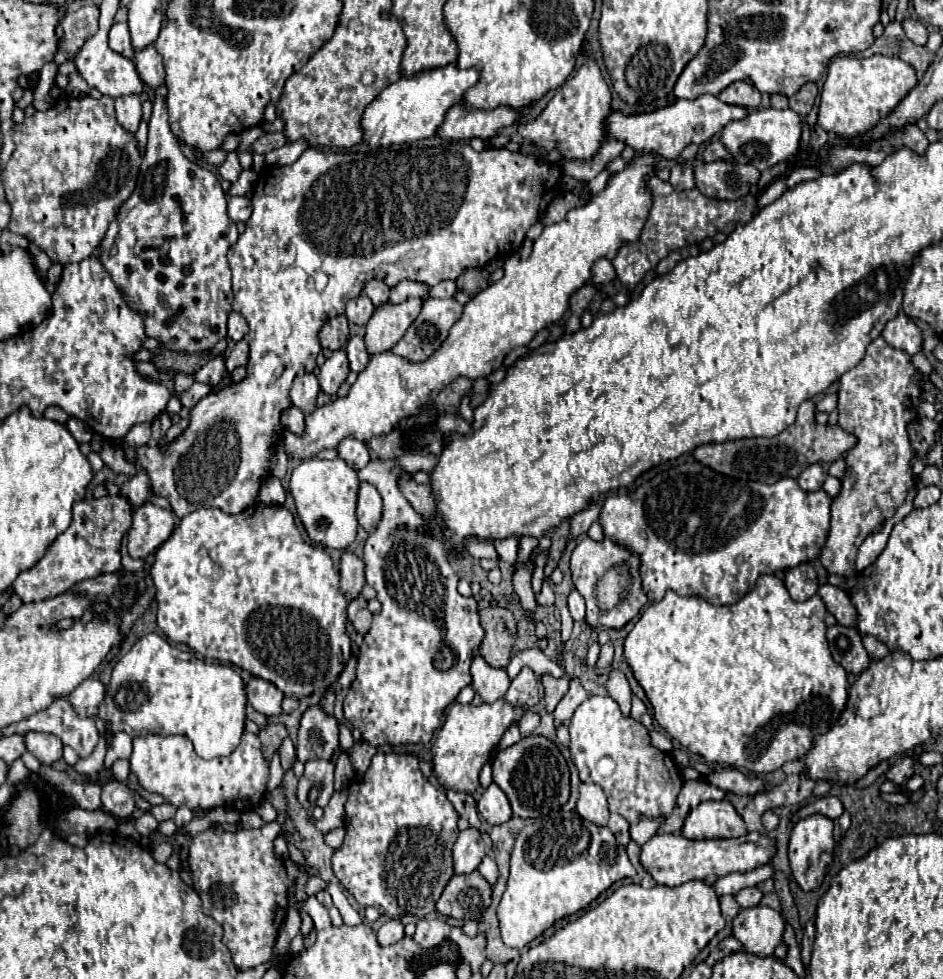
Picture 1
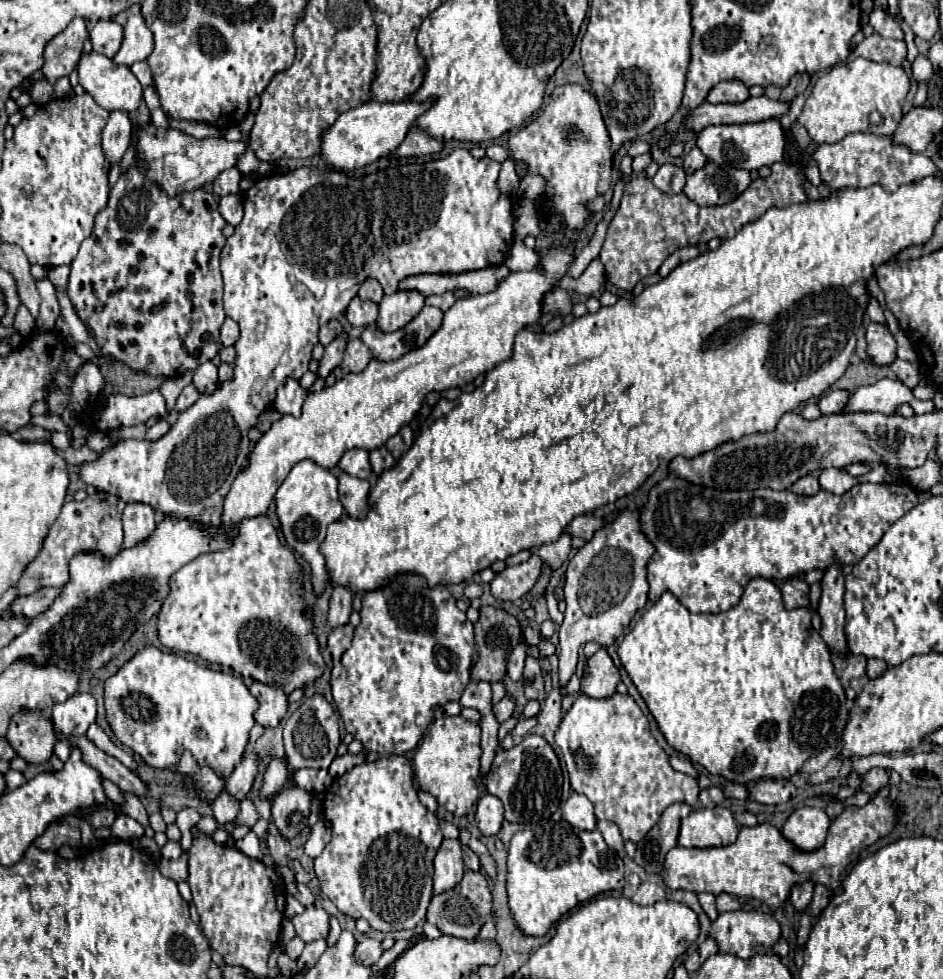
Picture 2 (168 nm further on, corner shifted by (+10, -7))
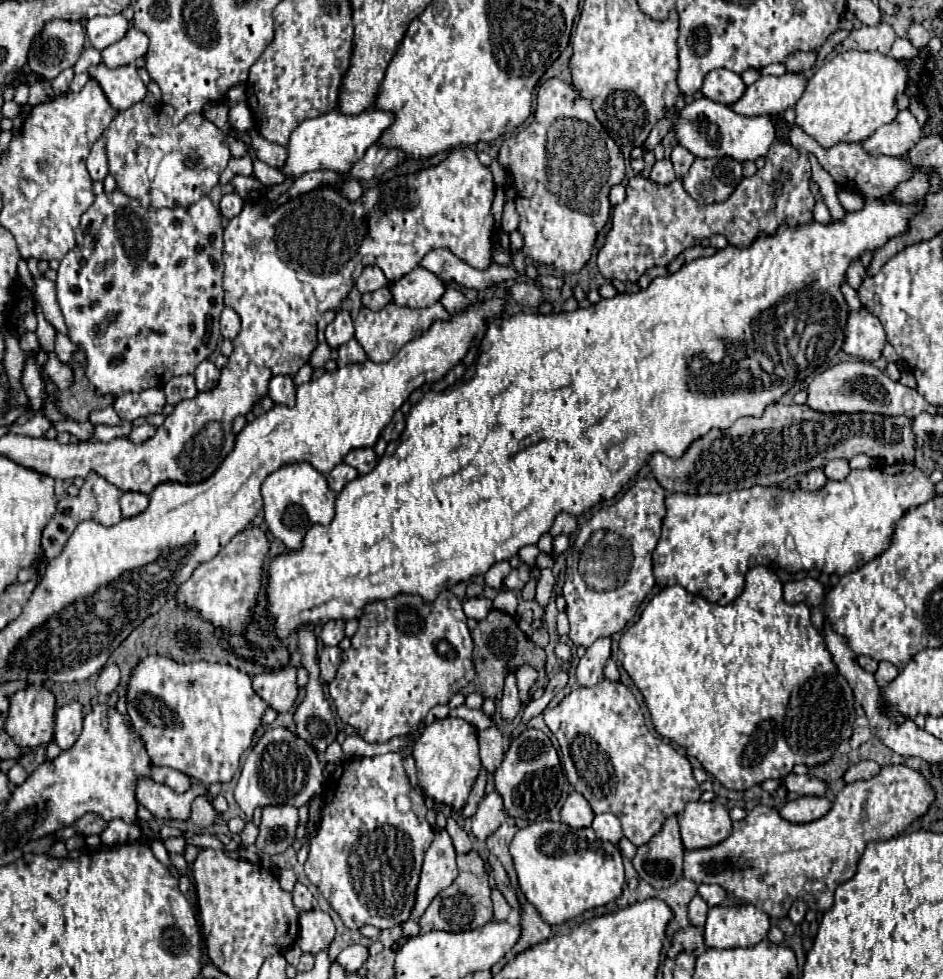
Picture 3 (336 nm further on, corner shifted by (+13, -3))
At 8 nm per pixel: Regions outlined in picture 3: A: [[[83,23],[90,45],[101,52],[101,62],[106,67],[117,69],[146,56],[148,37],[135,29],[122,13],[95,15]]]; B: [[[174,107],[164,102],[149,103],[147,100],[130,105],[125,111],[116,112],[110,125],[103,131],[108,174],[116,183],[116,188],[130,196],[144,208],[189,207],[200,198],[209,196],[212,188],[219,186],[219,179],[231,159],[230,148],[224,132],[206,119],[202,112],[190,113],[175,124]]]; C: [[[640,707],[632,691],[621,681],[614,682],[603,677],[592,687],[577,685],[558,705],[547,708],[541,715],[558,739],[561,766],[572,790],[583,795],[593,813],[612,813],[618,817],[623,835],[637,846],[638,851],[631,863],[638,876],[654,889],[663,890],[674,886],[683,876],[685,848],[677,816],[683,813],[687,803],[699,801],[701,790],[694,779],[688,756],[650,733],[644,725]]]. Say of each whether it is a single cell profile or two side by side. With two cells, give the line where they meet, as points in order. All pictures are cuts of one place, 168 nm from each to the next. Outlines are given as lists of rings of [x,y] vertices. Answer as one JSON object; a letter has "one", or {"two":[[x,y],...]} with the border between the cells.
{"A":{"two":[[132,25],[118,40],[100,51]]},"B":"one","C":{"two":[[676,816],[671,815],[662,824],[657,833],[645,844],[637,847]]}}

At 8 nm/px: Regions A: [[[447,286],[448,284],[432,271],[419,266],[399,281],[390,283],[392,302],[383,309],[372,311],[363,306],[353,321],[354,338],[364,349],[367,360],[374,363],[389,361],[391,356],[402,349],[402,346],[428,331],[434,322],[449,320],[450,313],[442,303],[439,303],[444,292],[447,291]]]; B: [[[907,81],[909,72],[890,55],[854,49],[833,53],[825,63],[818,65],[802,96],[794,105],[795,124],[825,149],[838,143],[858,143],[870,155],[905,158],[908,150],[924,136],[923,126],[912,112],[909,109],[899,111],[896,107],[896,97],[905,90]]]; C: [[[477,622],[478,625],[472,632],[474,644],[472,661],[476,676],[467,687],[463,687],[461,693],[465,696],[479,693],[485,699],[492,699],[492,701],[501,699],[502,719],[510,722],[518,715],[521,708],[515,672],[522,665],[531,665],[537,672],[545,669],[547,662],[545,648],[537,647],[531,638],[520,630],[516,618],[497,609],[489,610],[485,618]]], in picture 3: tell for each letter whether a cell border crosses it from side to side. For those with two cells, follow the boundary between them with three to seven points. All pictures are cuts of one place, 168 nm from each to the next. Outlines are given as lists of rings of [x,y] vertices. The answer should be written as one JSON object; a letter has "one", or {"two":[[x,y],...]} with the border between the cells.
{"A":{"two":[[392,302],[411,307],[423,307],[438,303]]},"B":{"two":[[899,111],[890,122],[882,124],[861,143]]},"C":{"two":[[514,674],[510,673],[504,679],[501,698]]}}

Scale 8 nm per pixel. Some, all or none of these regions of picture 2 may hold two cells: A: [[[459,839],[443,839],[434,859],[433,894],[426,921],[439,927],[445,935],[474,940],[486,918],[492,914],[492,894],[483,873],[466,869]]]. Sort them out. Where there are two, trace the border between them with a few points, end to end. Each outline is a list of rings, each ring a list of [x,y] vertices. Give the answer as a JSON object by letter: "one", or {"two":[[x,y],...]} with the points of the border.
{"A":{"two":[[466,869],[456,884],[434,895]]}}

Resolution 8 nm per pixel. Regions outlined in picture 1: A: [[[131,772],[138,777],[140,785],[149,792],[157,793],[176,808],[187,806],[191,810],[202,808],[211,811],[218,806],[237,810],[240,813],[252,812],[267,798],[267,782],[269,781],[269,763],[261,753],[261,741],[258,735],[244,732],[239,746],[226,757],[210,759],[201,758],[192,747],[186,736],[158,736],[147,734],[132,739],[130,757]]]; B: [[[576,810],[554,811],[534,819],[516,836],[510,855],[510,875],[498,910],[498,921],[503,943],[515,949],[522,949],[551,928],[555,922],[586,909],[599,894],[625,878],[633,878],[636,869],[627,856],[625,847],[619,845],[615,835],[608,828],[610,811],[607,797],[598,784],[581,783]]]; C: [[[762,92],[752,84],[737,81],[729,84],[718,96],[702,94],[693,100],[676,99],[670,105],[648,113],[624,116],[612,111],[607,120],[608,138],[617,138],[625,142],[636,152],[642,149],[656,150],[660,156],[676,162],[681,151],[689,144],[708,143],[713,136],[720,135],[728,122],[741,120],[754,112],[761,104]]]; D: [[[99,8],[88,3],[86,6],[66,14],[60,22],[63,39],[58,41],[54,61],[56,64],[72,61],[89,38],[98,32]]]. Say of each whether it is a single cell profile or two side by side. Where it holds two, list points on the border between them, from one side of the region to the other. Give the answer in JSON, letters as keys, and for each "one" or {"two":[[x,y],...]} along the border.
{"A":"one","B":{"two":[[575,811],[585,819],[597,825],[607,827]]},"C":{"two":[[717,97],[727,103],[756,108]]},"D":"one"}

